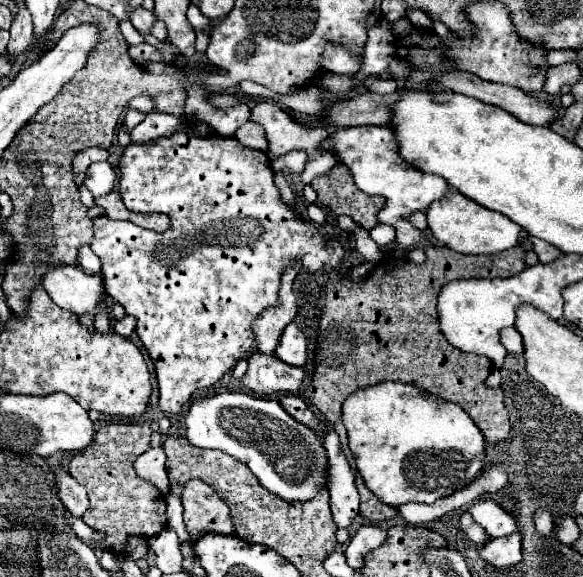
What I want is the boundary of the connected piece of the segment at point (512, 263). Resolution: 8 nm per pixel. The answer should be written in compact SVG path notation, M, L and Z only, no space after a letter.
M521 244L511 246L505 252L489 254L489 256L461 256L445 246L433 246L433 250L427 250L427 260L423 264L415 264L407 258L383 258L373 272L369 272L369 280L363 280L361 284L353 280L339 280L331 278L327 282L327 296L323 306L323 316L319 324L319 344L315 348L315 374L311 380L311 386L305 390L305 398L317 406L331 426L337 430L343 448L347 446L347 432L341 424L341 406L345 398L361 388L375 386L379 382L395 380L403 384L413 384L421 392L435 394L447 402L459 404L479 426L483 432L487 444L505 440L509 434L509 414L503 406L503 392L485 388L483 382L491 374L493 364L487 356L463 352L459 348L451 348L449 342L445 342L445 336L439 328L439 316L437 316L437 296L441 288L453 280L465 280L465 278L511 278L525 270L525 250Z

